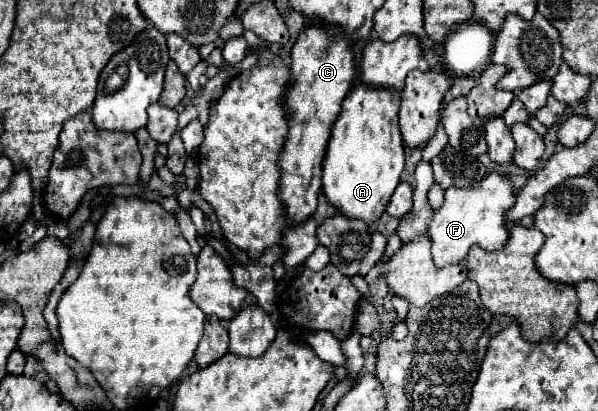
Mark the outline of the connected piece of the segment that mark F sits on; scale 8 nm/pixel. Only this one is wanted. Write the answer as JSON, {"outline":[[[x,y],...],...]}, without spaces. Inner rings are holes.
{"outline":[[[487,172],[483,182],[475,182],[469,188],[447,188],[445,202],[433,212],[433,220],[427,234],[433,242],[433,260],[437,266],[463,262],[473,244],[485,246],[485,250],[501,250],[509,238],[505,214],[515,204],[515,186],[507,174]]]}

